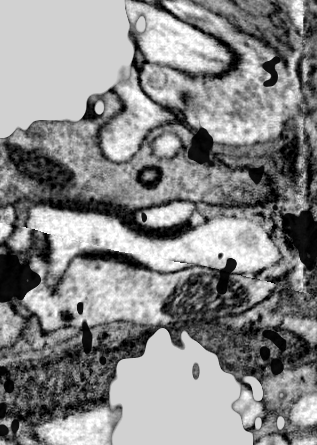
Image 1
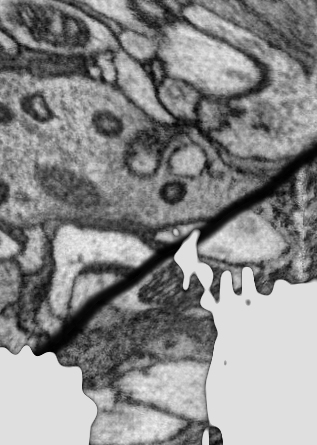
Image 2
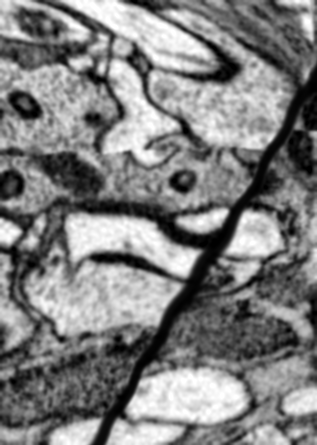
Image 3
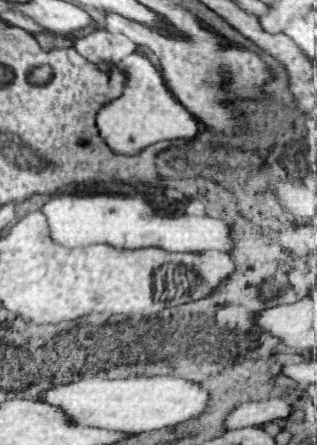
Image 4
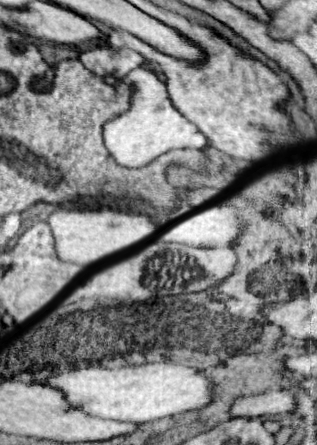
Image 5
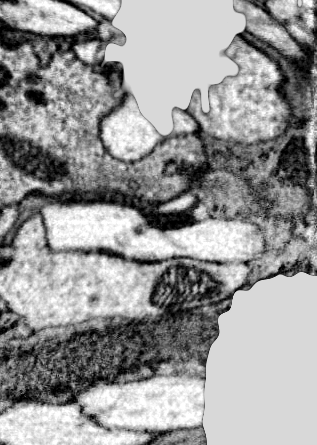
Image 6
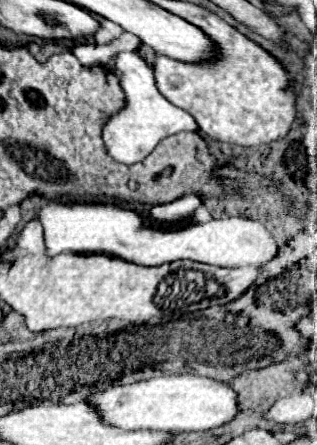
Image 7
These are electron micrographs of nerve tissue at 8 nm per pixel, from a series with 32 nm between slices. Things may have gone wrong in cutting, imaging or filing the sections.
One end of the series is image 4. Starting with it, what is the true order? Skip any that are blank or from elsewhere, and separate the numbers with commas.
4, 5, 6, 7, 3, 1, 2

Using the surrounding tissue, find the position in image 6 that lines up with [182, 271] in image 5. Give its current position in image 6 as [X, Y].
[189, 283]

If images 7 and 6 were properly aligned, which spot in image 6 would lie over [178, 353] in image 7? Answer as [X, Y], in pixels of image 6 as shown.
[178, 353]

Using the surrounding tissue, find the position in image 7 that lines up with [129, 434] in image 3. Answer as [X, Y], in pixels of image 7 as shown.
[124, 442]

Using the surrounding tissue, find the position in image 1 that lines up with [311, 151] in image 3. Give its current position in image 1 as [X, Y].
[296, 159]

